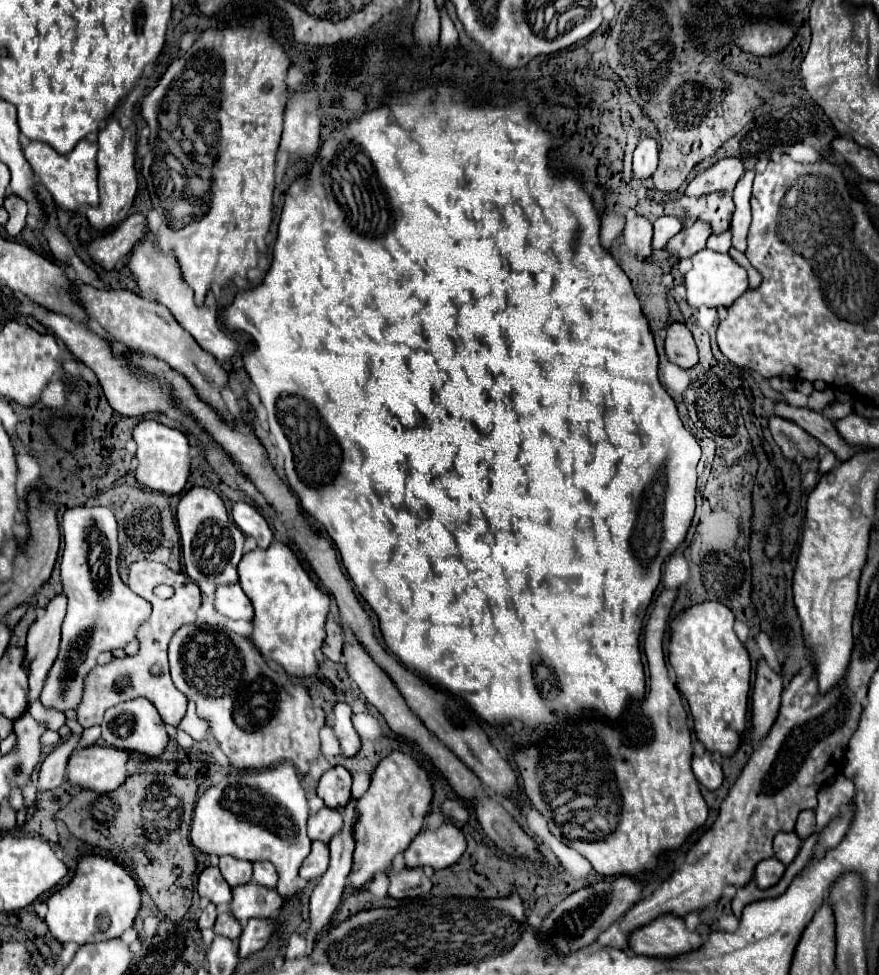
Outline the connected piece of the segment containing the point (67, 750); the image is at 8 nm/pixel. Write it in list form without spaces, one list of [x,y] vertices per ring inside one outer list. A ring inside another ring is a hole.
[[[71,735],[63,745],[59,745],[57,749],[53,749],[41,769],[39,769],[39,775],[37,775],[37,789],[39,791],[51,791],[51,789],[57,789],[63,781],[65,781],[65,767],[67,767],[67,759],[69,755],[73,753],[73,749],[79,747],[79,735]]]

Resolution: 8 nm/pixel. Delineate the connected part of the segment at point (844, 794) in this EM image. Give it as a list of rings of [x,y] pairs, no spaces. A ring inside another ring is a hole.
[[[845,773],[833,775],[821,791],[819,791],[819,805],[815,809],[817,813],[817,831],[821,831],[831,817],[835,817],[841,807],[855,797],[855,785],[853,779],[849,779]]]

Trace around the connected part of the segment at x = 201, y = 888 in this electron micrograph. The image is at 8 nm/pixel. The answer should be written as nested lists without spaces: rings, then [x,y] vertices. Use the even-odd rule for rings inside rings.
[[[207,867],[201,871],[197,879],[197,893],[207,897],[215,905],[223,905],[231,901],[231,887],[223,879],[219,867]]]

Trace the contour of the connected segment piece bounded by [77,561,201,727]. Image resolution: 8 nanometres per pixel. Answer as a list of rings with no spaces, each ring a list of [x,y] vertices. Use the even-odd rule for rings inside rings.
[[[137,561],[137,563],[133,563],[129,567],[127,585],[153,605],[153,613],[151,613],[149,621],[143,623],[143,627],[137,631],[137,641],[141,643],[141,649],[133,657],[113,659],[107,665],[97,665],[87,675],[83,701],[77,709],[77,721],[83,727],[101,725],[103,713],[109,707],[119,705],[119,703],[129,701],[129,699],[135,699],[135,697],[147,697],[157,707],[157,711],[161,713],[161,717],[167,725],[179,727],[181,719],[185,717],[187,697],[181,695],[181,691],[177,691],[177,687],[173,685],[173,681],[169,677],[167,645],[169,645],[171,635],[175,635],[175,631],[181,625],[189,625],[189,623],[195,621],[195,613],[201,607],[201,591],[185,573],[175,573],[169,567],[165,567],[163,563],[155,563],[155,561]],[[159,585],[173,587],[173,591],[175,591],[173,597],[169,597],[169,599],[157,597],[153,591]]]

